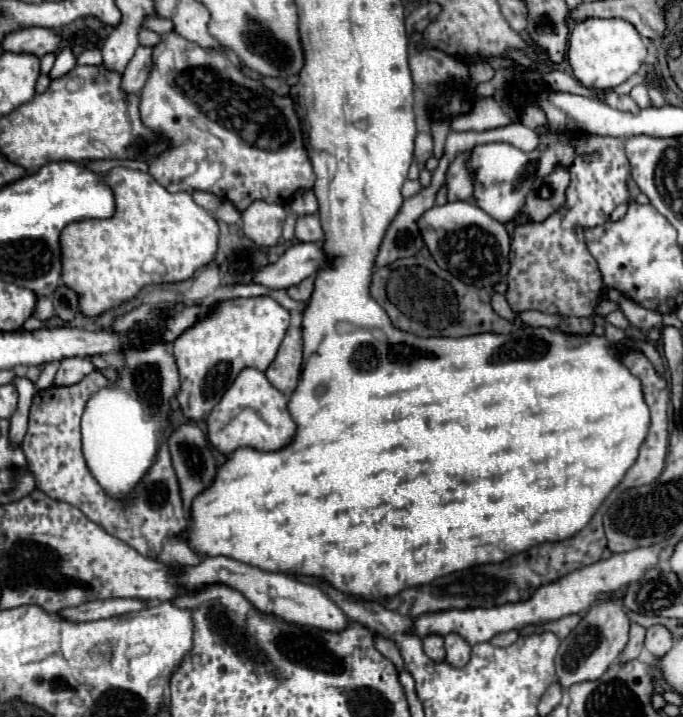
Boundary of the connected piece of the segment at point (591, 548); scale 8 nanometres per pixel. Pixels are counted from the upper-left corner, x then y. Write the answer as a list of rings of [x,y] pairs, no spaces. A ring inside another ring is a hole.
[[[607,501],[597,509],[597,513],[591,517],[589,525],[575,533],[573,537],[557,543],[541,543],[535,545],[523,553],[517,553],[501,563],[489,563],[489,565],[477,565],[469,567],[463,573],[453,573],[447,577],[439,577],[431,585],[405,589],[403,591],[403,615],[411,613],[411,601],[415,599],[415,617],[421,617],[425,613],[437,613],[447,609],[473,609],[473,607],[497,607],[517,601],[527,601],[535,589],[541,585],[547,585],[549,581],[559,581],[561,577],[573,573],[573,569],[583,569],[585,565],[591,565],[601,559],[603,549],[607,547],[607,539],[603,533],[603,515],[607,511]]]

